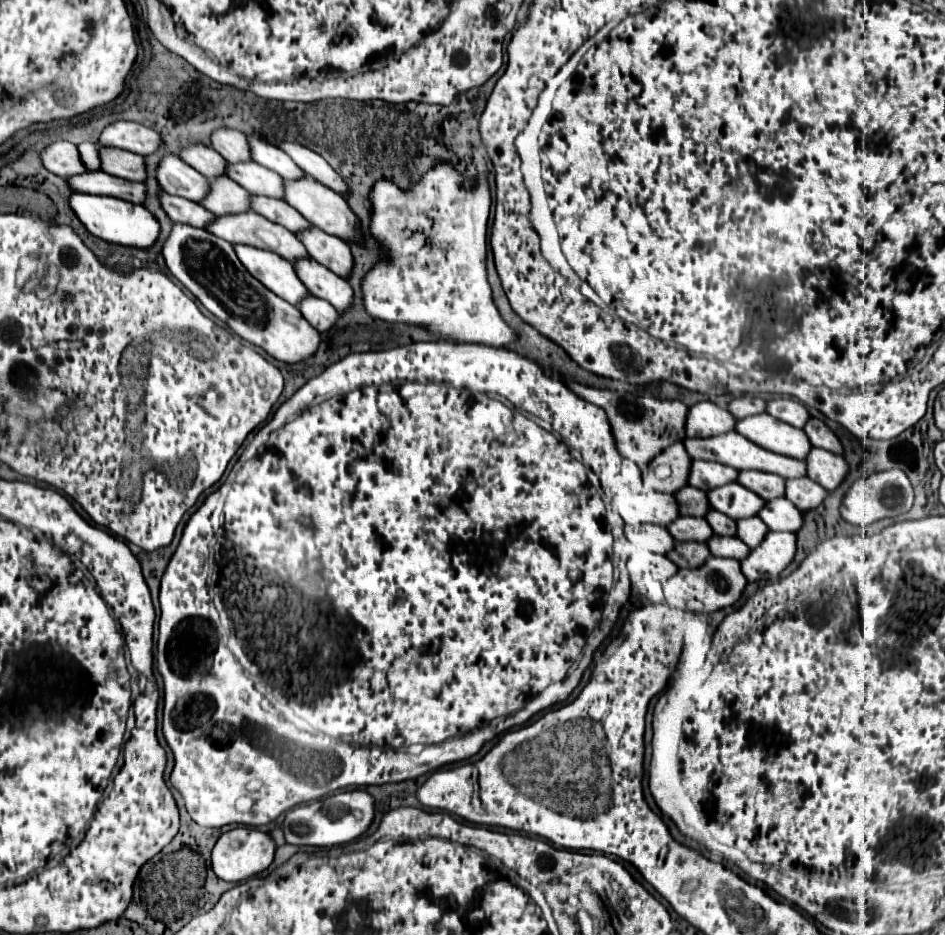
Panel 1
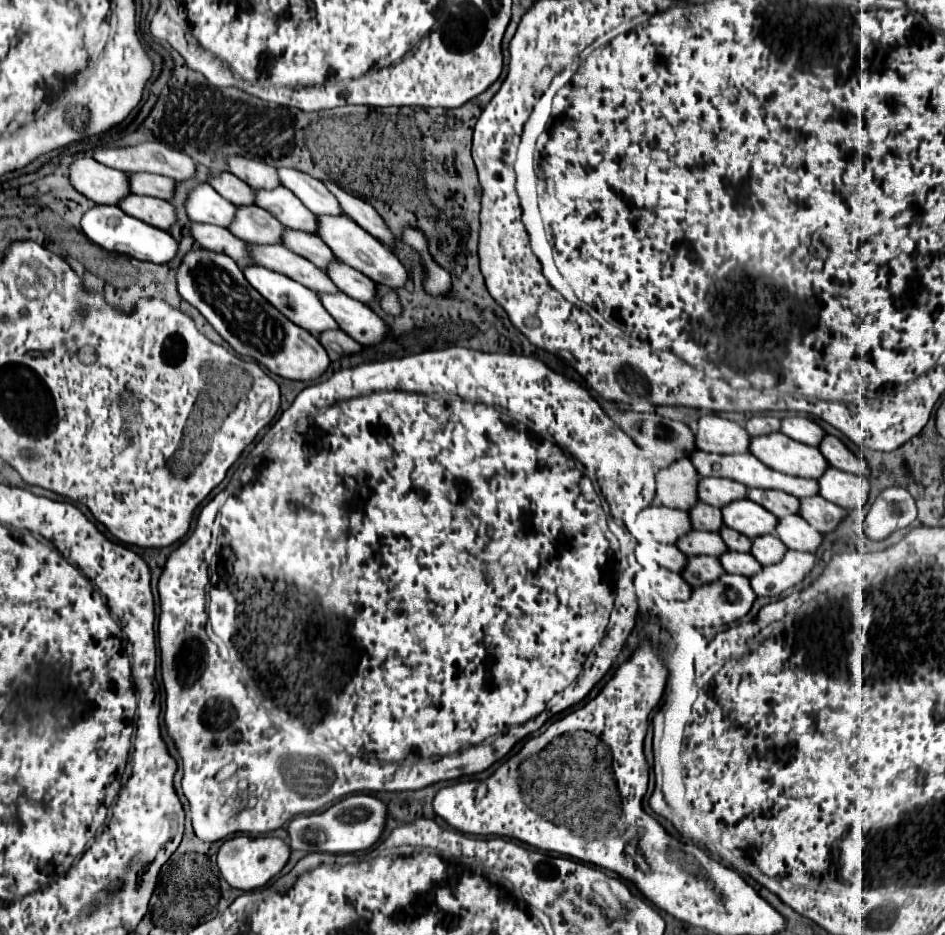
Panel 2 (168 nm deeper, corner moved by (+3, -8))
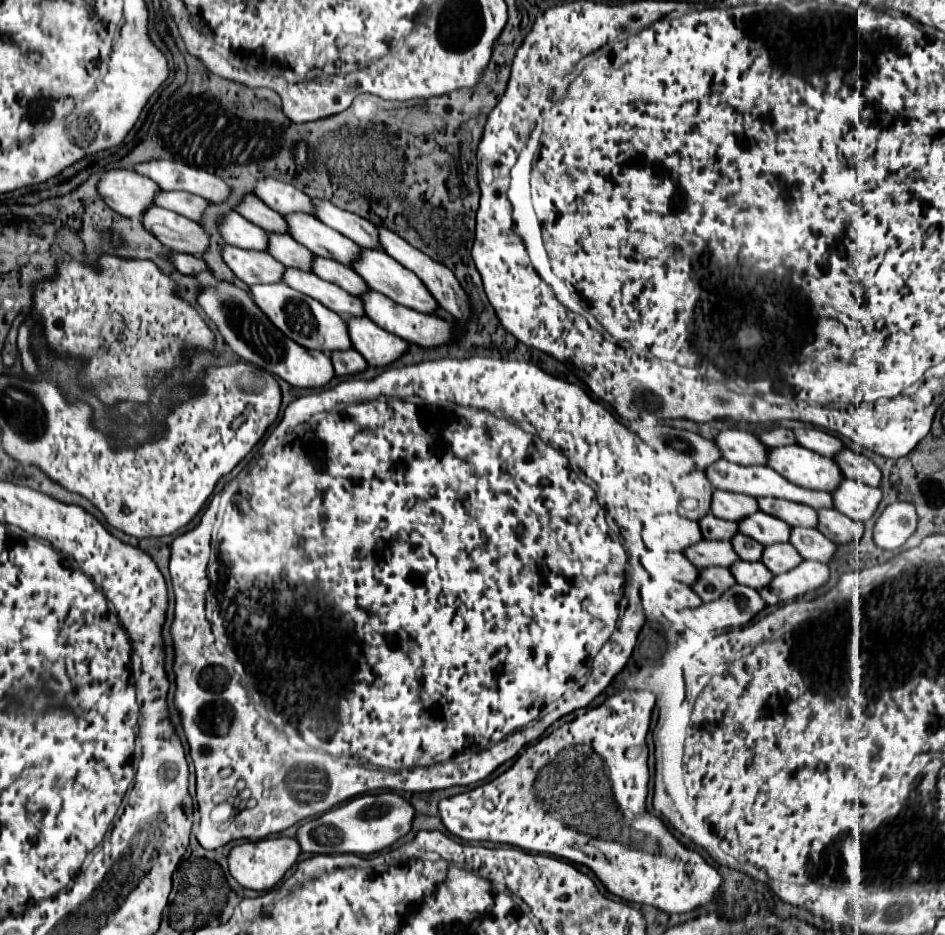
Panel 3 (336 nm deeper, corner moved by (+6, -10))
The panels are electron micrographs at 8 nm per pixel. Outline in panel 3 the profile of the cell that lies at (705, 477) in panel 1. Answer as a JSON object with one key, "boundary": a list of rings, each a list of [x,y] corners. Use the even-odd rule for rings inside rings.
{"boundary":[[[718,489],[714,491],[712,515],[720,517],[720,519],[738,523],[756,511],[758,511],[758,501],[748,497],[748,495],[728,493],[728,491],[718,491]]]}

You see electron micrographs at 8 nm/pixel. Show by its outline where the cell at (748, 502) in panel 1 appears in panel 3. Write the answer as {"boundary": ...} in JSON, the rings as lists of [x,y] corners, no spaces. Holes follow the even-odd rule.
{"boundary":[[[762,511],[740,521],[738,529],[740,529],[740,533],[756,539],[764,547],[768,547],[772,543],[786,543],[790,537],[790,531],[792,531],[792,527],[788,523],[784,523],[778,517],[772,517],[768,513],[762,513]]]}

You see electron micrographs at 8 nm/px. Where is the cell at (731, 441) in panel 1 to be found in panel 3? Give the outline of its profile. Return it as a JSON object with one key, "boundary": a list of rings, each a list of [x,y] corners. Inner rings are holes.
{"boundary":[[[726,459],[716,461],[714,465],[710,465],[706,469],[706,475],[710,479],[710,483],[720,489],[720,491],[732,491],[732,493],[744,493],[750,497],[778,497],[778,499],[788,499],[794,503],[802,503],[802,505],[810,505],[814,509],[824,509],[824,507],[834,507],[832,505],[832,495],[824,493],[824,491],[812,491],[812,489],[804,489],[798,487],[794,483],[790,483],[788,479],[784,479],[782,475],[778,475],[772,467],[764,467],[764,465],[754,465],[754,467],[744,467],[744,465],[736,465],[730,463]]]}

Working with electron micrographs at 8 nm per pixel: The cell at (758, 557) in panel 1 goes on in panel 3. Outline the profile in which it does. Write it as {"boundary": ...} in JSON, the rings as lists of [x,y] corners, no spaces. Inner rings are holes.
{"boundary":[[[802,561],[792,571],[776,575],[768,587],[760,589],[760,595],[768,605],[780,605],[820,589],[822,585],[828,583],[828,579],[830,579],[828,565],[818,561]]]}

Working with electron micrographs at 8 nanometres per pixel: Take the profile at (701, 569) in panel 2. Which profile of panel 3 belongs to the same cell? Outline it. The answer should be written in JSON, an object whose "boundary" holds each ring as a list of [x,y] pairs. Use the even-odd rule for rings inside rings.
{"boundary":[[[710,567],[710,569],[700,571],[700,577],[692,589],[700,595],[700,599],[704,603],[708,603],[708,601],[714,601],[716,597],[720,597],[724,591],[728,591],[734,583],[736,583],[736,579],[732,577],[730,569]]]}

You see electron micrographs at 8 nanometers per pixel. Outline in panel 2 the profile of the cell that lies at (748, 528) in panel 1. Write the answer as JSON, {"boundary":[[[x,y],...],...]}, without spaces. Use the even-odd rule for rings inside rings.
{"boundary":[[[761,535],[761,537],[755,537],[753,539],[753,547],[751,547],[751,555],[761,563],[761,565],[767,565],[767,563],[777,563],[783,553],[787,551],[787,547],[773,535]]]}

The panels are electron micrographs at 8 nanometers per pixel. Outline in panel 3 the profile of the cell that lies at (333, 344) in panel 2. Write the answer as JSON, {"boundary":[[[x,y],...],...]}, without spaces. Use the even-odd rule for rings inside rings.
{"boundary":[[[356,349],[336,351],[330,355],[330,359],[334,363],[336,375],[356,375],[356,373],[362,373],[368,369],[368,363]]]}

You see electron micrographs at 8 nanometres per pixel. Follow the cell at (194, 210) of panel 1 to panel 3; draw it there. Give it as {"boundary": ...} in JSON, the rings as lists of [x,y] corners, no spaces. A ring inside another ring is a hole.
{"boundary":[[[226,245],[222,251],[226,265],[234,271],[234,275],[246,285],[256,283],[276,283],[282,281],[284,265],[280,265],[270,253],[246,251],[232,245]]]}

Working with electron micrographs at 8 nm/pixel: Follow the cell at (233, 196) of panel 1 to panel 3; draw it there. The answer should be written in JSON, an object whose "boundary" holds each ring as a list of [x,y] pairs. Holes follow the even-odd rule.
{"boundary":[[[270,233],[268,253],[286,267],[294,267],[294,269],[300,267],[300,269],[312,271],[312,257],[314,255],[308,249],[304,249],[304,245],[294,241],[290,235]]]}

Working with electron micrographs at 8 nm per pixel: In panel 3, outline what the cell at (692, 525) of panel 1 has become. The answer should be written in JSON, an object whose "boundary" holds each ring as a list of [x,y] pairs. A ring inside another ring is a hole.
{"boundary":[[[700,541],[684,551],[684,555],[698,565],[698,569],[706,567],[732,567],[740,557],[732,549],[730,541]]]}

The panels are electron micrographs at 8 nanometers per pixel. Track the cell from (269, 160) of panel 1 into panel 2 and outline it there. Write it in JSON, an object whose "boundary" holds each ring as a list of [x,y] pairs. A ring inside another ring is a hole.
{"boundary":[[[279,167],[277,175],[279,175],[283,187],[291,189],[311,213],[315,213],[315,215],[343,213],[339,203],[335,201],[335,197],[327,191],[327,187],[323,183],[319,183],[319,179],[313,179],[311,175],[291,169],[291,167]]]}

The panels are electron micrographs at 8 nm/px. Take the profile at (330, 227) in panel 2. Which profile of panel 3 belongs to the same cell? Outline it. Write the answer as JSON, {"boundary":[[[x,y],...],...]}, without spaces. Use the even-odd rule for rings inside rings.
{"boundary":[[[364,249],[362,257],[354,263],[354,271],[368,283],[370,289],[376,289],[378,293],[384,293],[386,297],[390,297],[392,301],[416,309],[418,313],[428,313],[432,315],[432,309],[438,309],[438,301],[426,291],[426,285],[406,267],[402,267],[396,259],[392,259],[390,255],[386,255],[384,251],[378,249]]]}

